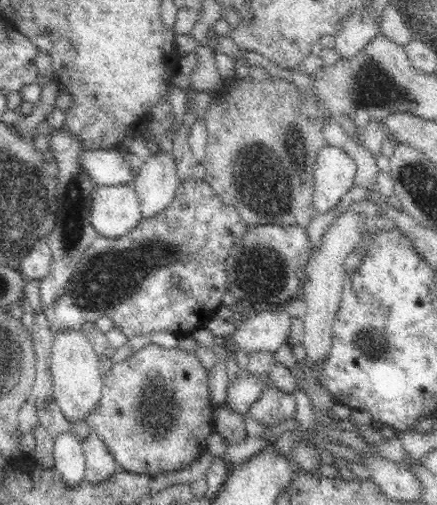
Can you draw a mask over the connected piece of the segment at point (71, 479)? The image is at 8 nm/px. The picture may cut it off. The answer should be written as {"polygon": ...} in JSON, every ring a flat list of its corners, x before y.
{"polygon":[[71,429,53,438,54,467,70,487,83,481,86,465,80,440]]}

